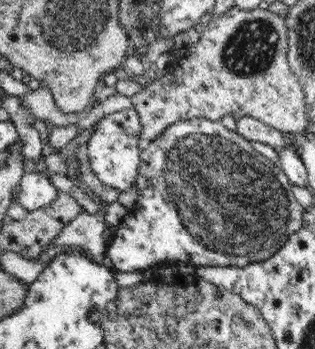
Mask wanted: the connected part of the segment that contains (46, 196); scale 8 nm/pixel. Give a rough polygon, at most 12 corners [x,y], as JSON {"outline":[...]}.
{"outline":[[25,171],[17,202],[28,211],[49,205],[57,186],[45,174]]}

